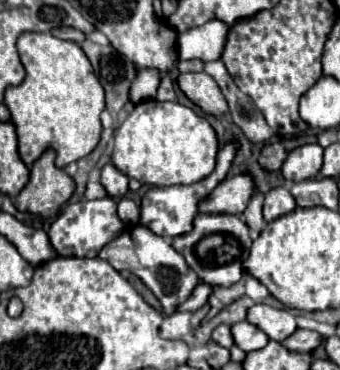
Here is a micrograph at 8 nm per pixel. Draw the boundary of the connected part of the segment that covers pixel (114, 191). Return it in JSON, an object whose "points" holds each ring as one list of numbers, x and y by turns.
{"points":[[105,164,101,170,101,184,111,198,123,198,127,194,129,178,121,174,113,164]]}

